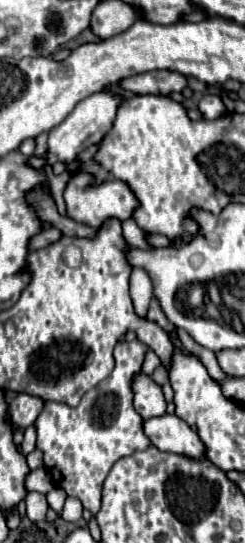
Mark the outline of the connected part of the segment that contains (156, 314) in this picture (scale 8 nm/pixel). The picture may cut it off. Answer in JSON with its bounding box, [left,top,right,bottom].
[146,297,177,336]

